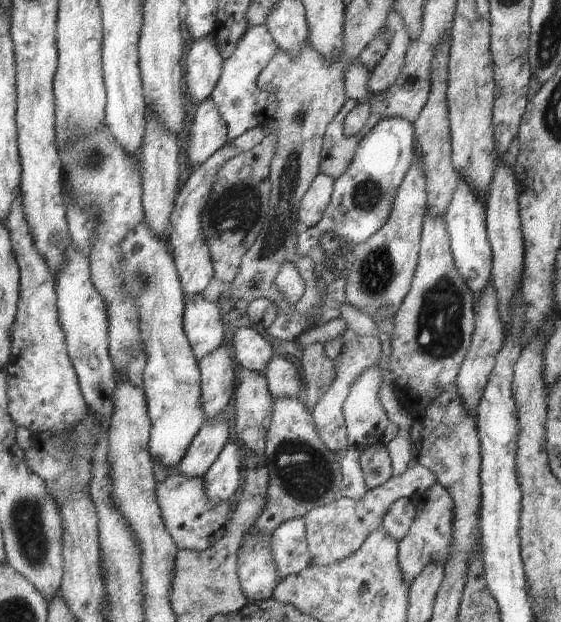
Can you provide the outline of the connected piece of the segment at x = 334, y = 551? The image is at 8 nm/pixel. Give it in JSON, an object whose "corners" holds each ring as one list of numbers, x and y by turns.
{"corners":[[418,463,401,476,392,476,384,485,370,490,360,501,340,496,333,504,307,513,304,517,307,525,307,542,314,565,329,566,344,561,356,553,368,536,381,527,383,519,396,501,402,497,412,497,414,493,421,495,436,483,438,483,436,474]]}

